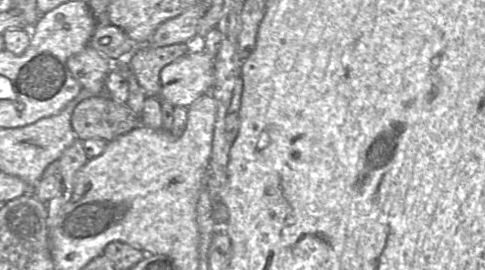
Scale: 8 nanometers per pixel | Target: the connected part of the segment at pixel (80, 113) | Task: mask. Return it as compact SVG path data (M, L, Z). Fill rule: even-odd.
M101 93L78 104L71 123L78 139L109 142L140 126L141 115L135 115L126 104L116 103L106 93Z

